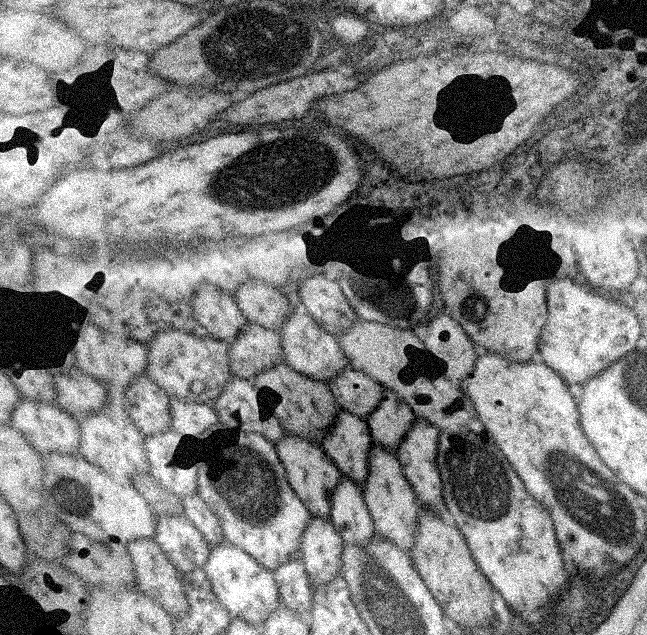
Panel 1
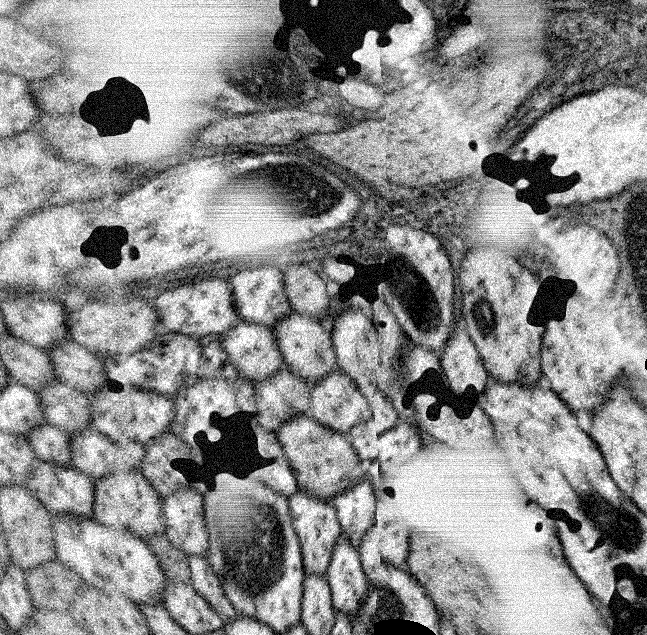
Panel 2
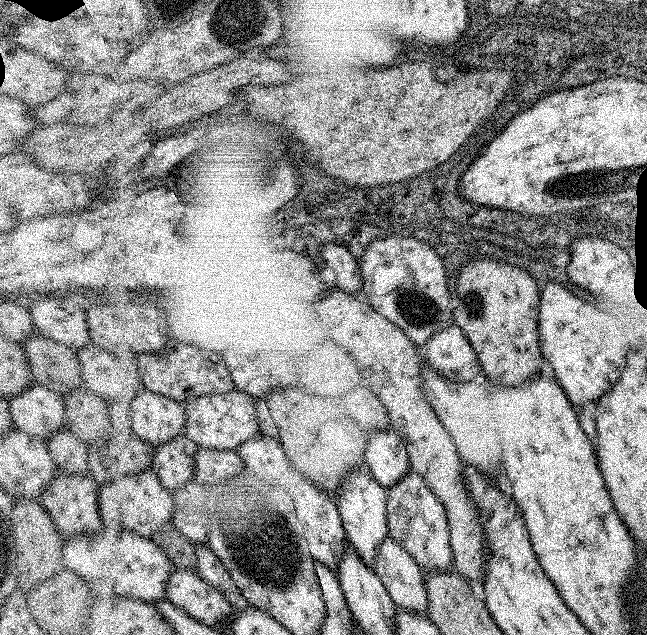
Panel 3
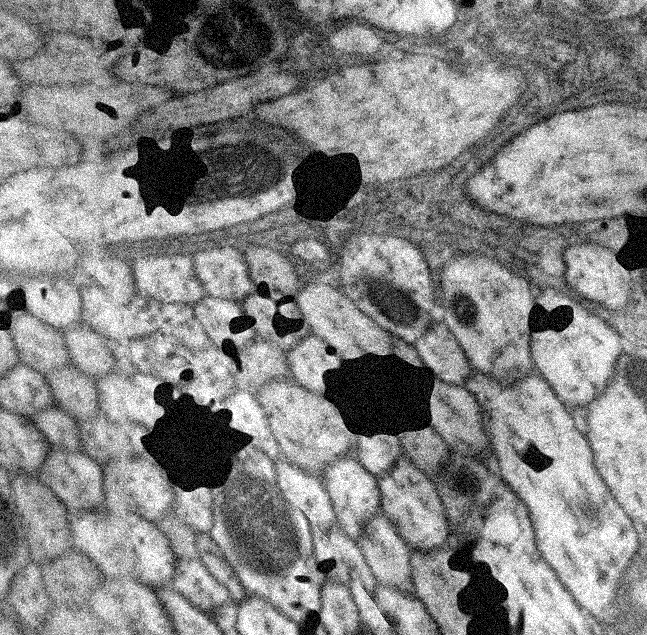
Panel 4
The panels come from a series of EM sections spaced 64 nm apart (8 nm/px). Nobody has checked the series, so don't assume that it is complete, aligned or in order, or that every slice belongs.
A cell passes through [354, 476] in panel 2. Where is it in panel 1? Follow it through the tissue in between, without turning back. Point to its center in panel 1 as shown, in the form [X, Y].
[309, 408]

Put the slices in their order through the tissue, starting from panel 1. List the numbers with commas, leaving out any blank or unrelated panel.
1, 2, 4, 3

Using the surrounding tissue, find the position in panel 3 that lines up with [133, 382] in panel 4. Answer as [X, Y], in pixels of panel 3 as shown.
[133, 392]

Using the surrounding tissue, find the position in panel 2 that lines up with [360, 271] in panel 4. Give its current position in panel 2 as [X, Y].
[397, 269]

